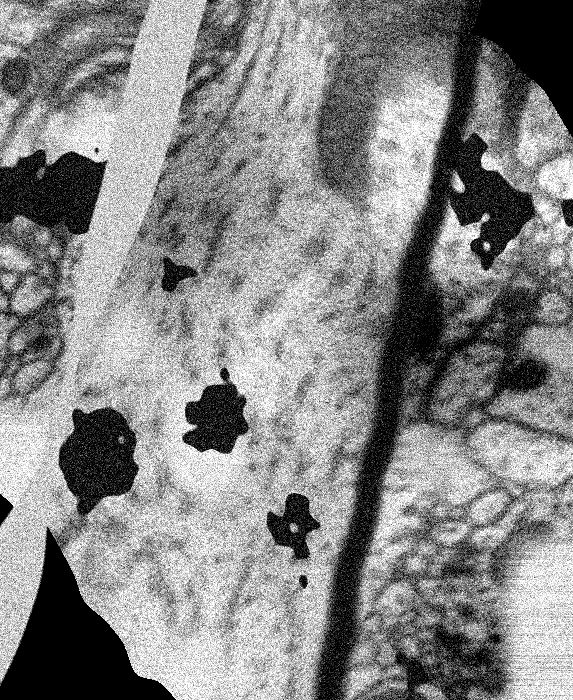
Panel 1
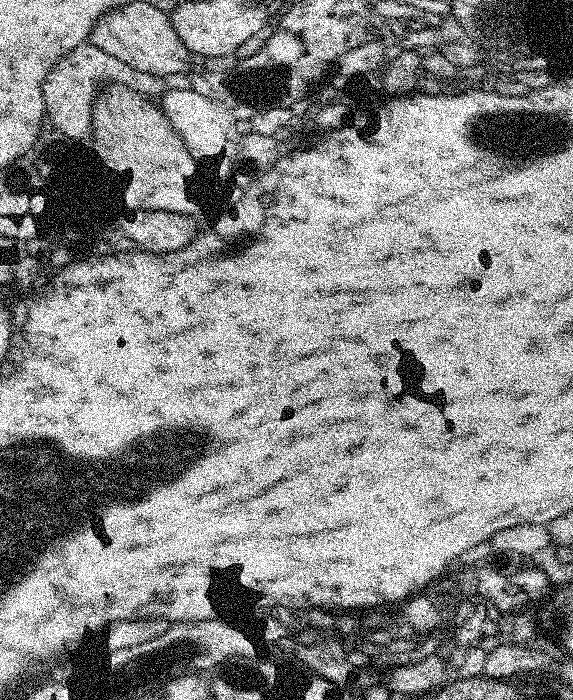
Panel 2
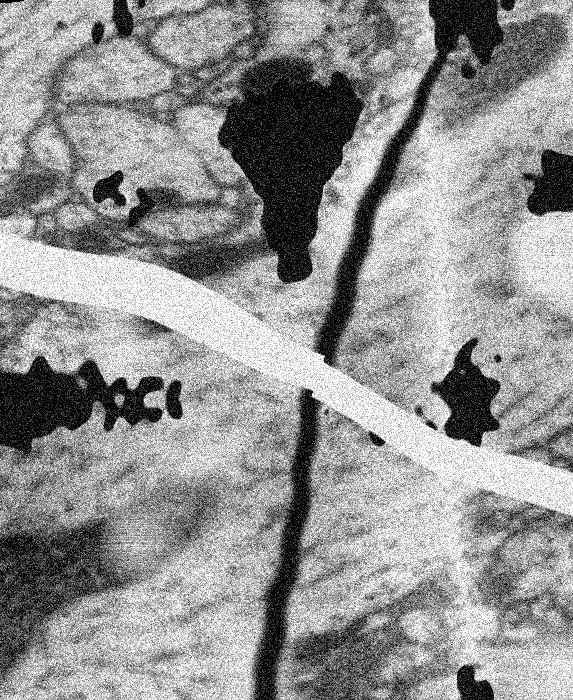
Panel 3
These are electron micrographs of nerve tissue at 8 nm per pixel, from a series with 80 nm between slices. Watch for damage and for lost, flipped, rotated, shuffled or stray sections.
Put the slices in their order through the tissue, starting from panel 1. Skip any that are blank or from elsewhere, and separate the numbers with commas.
1, 3, 2

